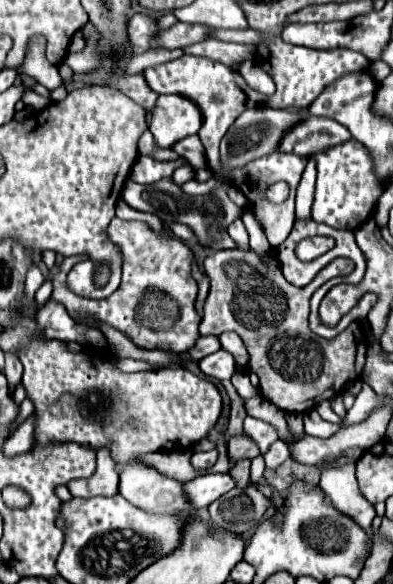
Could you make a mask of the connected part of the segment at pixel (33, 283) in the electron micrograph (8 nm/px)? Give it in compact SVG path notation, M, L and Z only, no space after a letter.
M31 264L31 268L27 270L27 282L25 282L25 292L27 292L27 300L25 300L25 308L29 308L29 300L31 300L31 296L35 296L35 290L43 284L43 274L41 274L41 270L35 266L35 264Z

